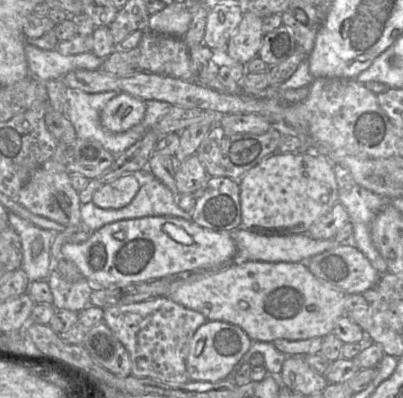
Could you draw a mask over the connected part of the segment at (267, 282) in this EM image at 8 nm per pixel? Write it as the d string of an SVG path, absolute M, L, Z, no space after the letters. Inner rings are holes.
M232 262L213 270L196 271L172 278L168 298L203 314L208 321L224 321L241 327L252 340L301 340L332 333L336 320L345 315L346 293L316 278L300 262Z

